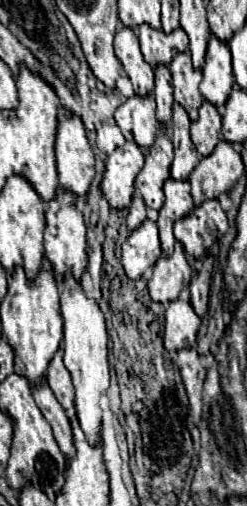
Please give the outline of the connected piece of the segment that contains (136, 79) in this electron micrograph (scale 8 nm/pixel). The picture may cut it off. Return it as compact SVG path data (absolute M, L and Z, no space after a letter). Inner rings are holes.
M122 27L116 37L114 37L114 51L116 57L120 59L128 79L132 81L134 93L140 97L146 97L146 93L152 93L154 89L154 69L144 61L138 37L134 35L132 29Z

